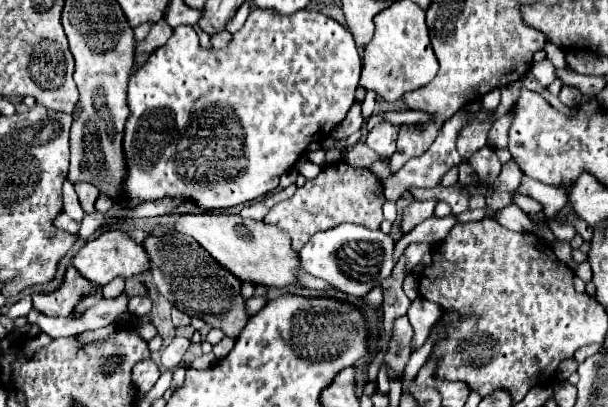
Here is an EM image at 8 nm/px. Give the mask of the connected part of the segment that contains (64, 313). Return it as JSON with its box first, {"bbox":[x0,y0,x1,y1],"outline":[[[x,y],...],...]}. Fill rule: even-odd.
{"bbox":[32,267,96,317],"outline":[[[68,267],[64,285],[50,295],[32,295],[34,311],[46,317],[68,317],[82,299],[96,293],[96,285],[84,279],[74,267]]]}

